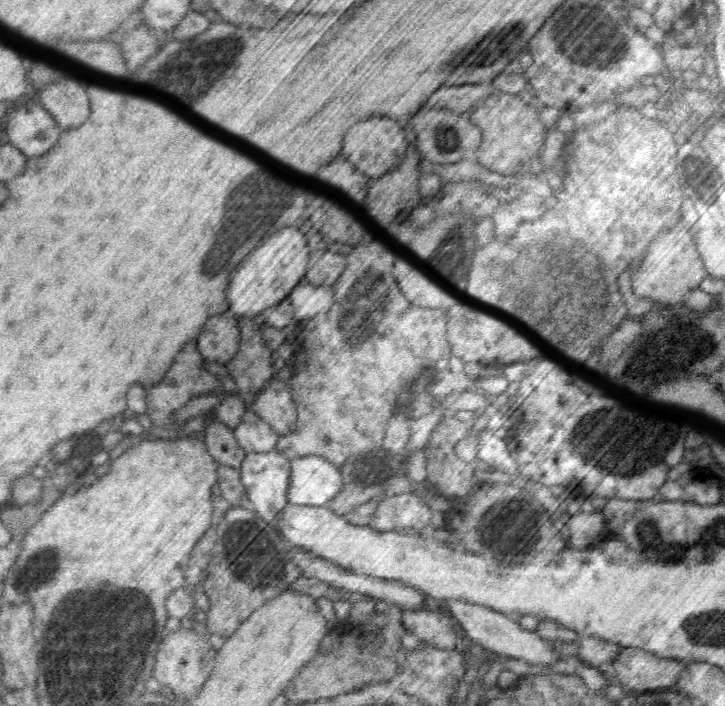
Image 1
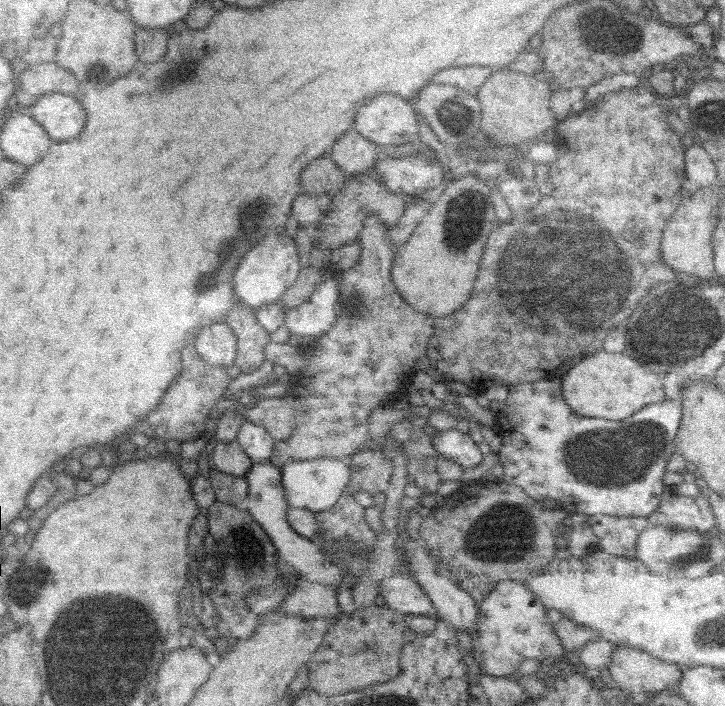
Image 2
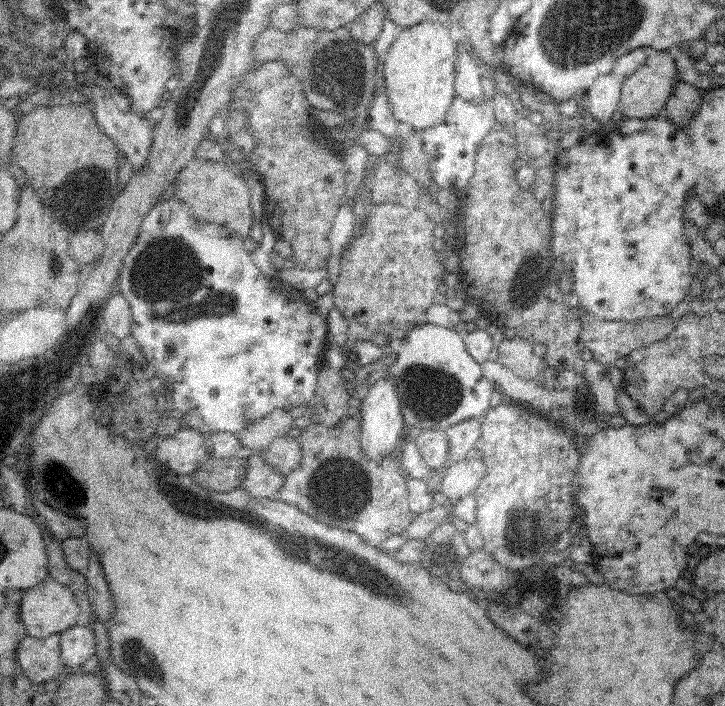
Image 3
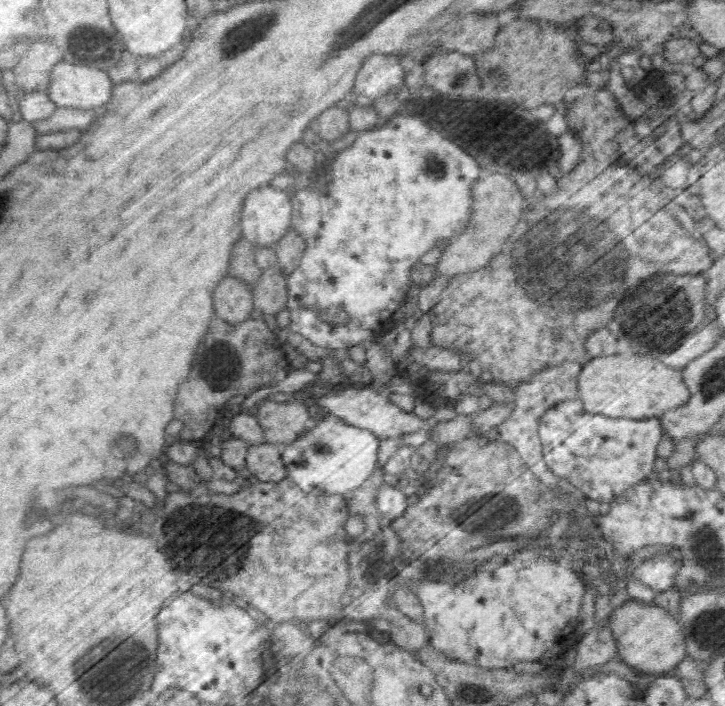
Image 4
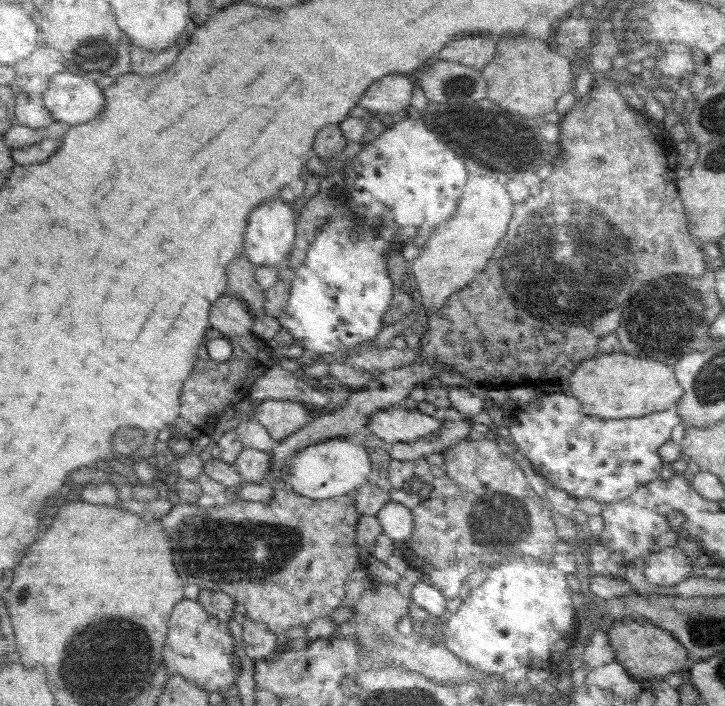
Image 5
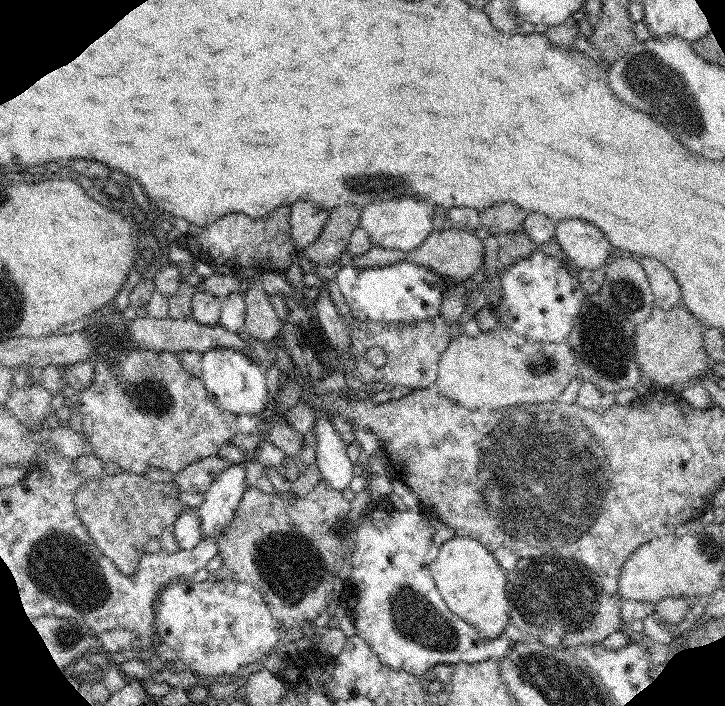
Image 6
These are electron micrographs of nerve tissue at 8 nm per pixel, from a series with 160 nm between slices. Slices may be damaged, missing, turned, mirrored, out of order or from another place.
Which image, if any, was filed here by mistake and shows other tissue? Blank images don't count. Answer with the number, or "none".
none

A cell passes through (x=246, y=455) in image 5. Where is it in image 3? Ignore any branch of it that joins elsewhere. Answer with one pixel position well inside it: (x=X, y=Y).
(x=462, y=436)

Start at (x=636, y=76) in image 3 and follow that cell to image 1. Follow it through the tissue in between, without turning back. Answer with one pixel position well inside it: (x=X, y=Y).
(x=638, y=670)

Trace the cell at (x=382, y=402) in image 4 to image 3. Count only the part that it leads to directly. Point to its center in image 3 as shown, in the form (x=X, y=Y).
(x=381, y=420)

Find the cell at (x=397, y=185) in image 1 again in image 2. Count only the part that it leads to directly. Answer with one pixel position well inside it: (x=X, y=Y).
(x=363, y=196)

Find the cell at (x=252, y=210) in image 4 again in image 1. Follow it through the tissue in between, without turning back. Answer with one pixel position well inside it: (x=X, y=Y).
(x=281, y=262)

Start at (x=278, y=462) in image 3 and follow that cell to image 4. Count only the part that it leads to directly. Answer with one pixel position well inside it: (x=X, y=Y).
(x=270, y=294)

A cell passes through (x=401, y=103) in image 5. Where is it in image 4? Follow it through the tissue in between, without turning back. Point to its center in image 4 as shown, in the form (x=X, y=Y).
(x=379, y=75)

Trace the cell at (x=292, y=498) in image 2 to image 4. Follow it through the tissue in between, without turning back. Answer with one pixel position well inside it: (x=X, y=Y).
(x=331, y=458)

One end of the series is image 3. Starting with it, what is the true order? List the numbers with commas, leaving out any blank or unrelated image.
3, 4, 5, 6, 2, 1

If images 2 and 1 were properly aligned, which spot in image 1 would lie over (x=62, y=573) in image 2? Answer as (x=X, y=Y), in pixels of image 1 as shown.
(x=65, y=568)

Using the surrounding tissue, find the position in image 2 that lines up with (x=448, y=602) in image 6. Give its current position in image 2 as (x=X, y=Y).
(x=618, y=415)

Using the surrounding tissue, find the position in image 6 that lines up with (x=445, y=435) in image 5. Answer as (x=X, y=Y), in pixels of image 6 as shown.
(x=338, y=467)

